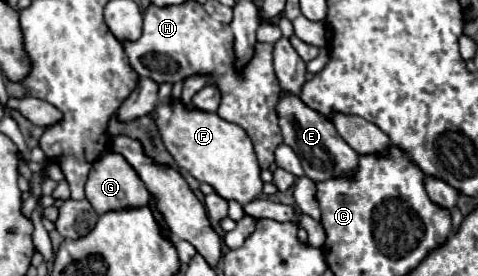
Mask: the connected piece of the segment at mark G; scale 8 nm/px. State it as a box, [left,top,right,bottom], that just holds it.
[85,152,151,214]

